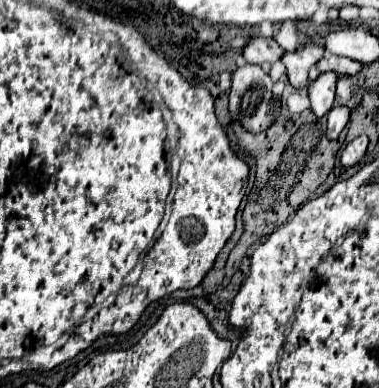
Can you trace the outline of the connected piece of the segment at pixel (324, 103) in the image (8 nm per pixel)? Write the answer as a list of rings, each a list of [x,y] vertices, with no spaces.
[[[323,73],[309,85],[309,99],[313,113],[317,117],[323,117],[331,111],[335,105],[335,85],[339,75],[337,73]]]

